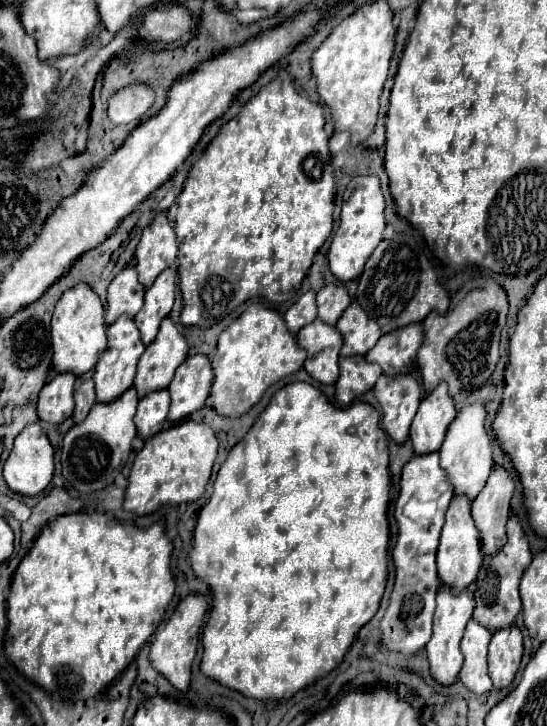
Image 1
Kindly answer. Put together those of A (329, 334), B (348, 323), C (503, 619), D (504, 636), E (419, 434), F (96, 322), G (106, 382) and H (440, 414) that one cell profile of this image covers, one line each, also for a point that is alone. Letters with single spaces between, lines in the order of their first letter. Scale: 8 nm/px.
A
B
C
D
E H
F
G

